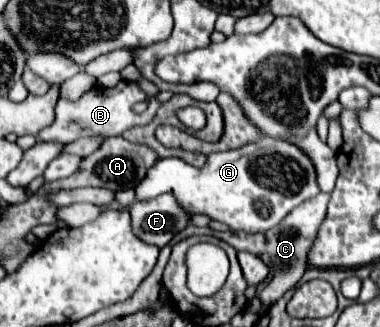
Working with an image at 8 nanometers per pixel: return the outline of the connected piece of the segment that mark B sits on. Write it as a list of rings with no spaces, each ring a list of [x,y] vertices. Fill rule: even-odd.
[[[120,80],[114,88],[92,88],[84,96],[80,96],[78,100],[60,98],[58,104],[56,104],[56,118],[54,118],[54,122],[50,126],[42,128],[38,138],[44,140],[44,142],[68,144],[68,142],[74,142],[80,136],[84,136],[84,138],[122,136],[122,132],[126,132],[126,130],[130,130],[134,126],[150,124],[150,120],[154,120],[154,116],[156,116],[160,106],[162,106],[162,102],[158,102],[156,96],[152,98],[146,92],[142,92],[138,82]],[[138,102],[146,102],[148,104],[148,108],[142,114],[136,114],[132,110],[132,106],[138,104]]]

